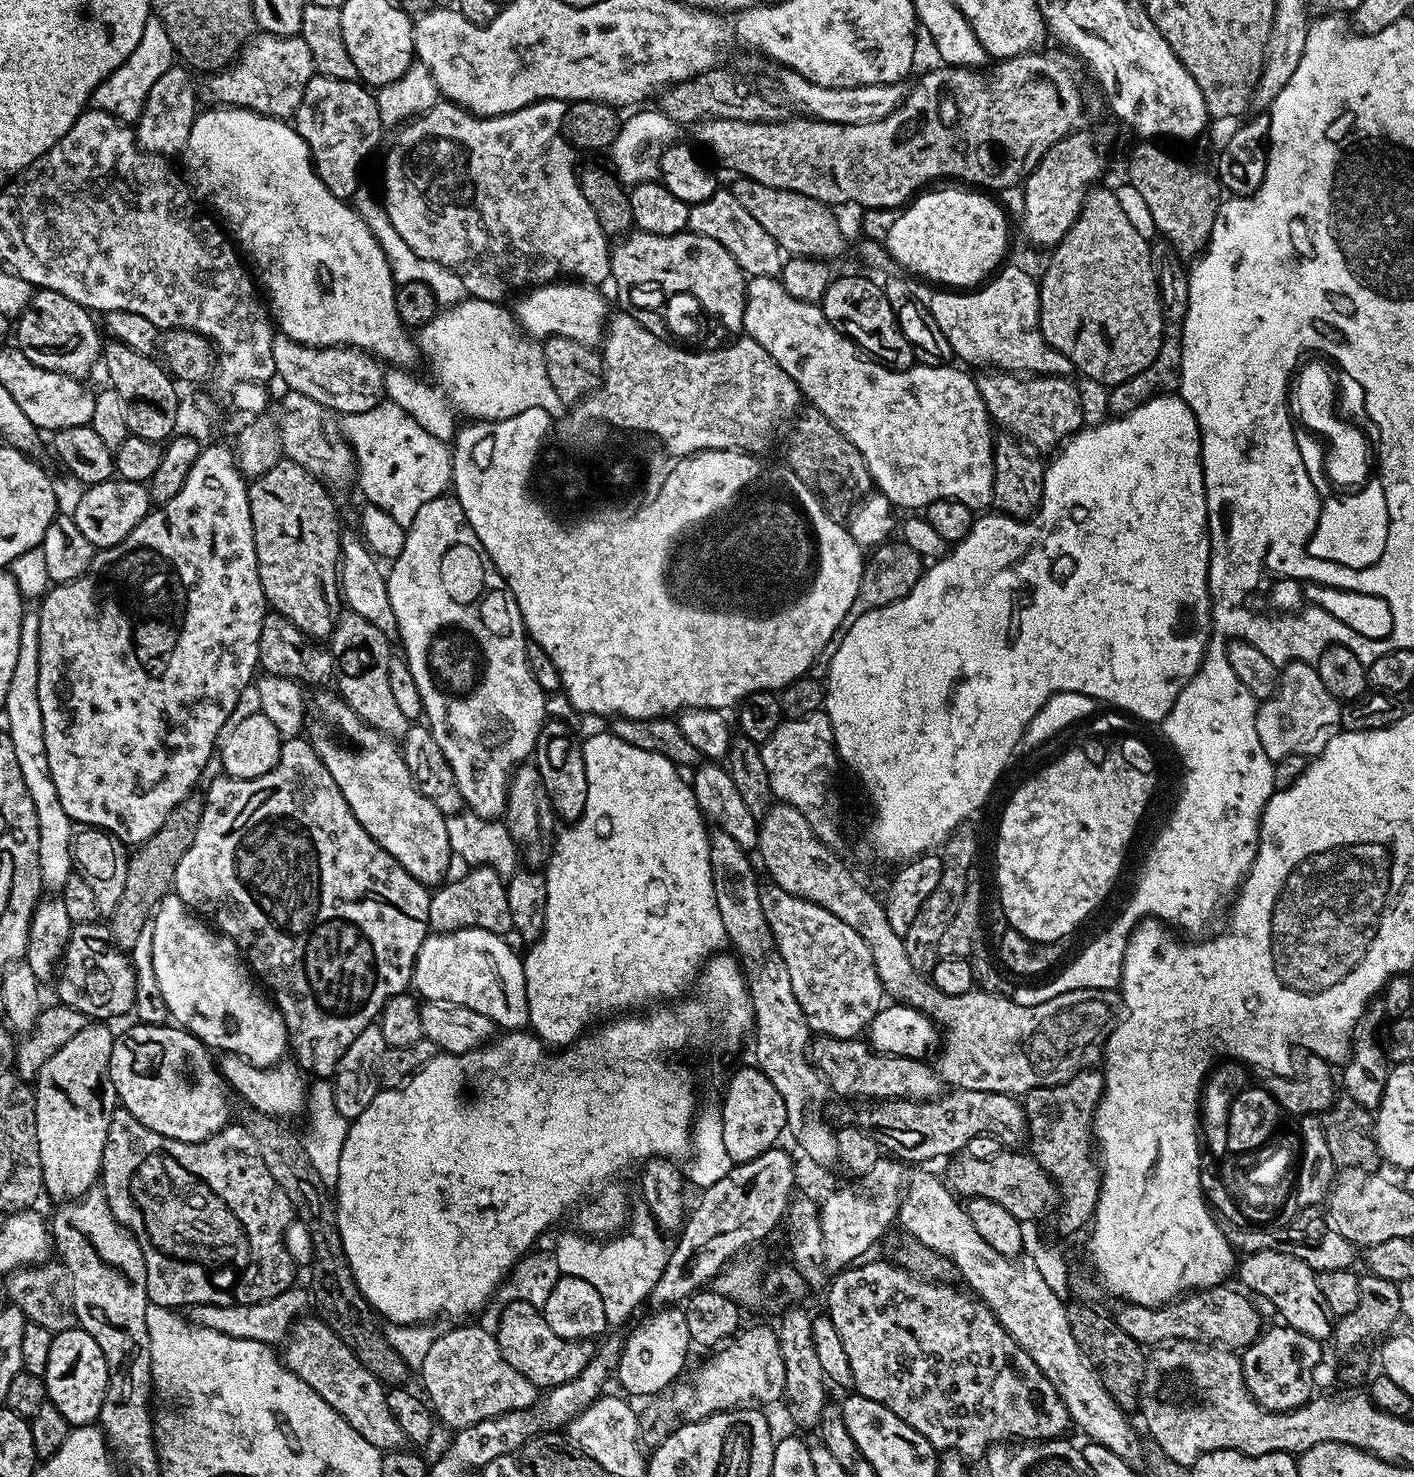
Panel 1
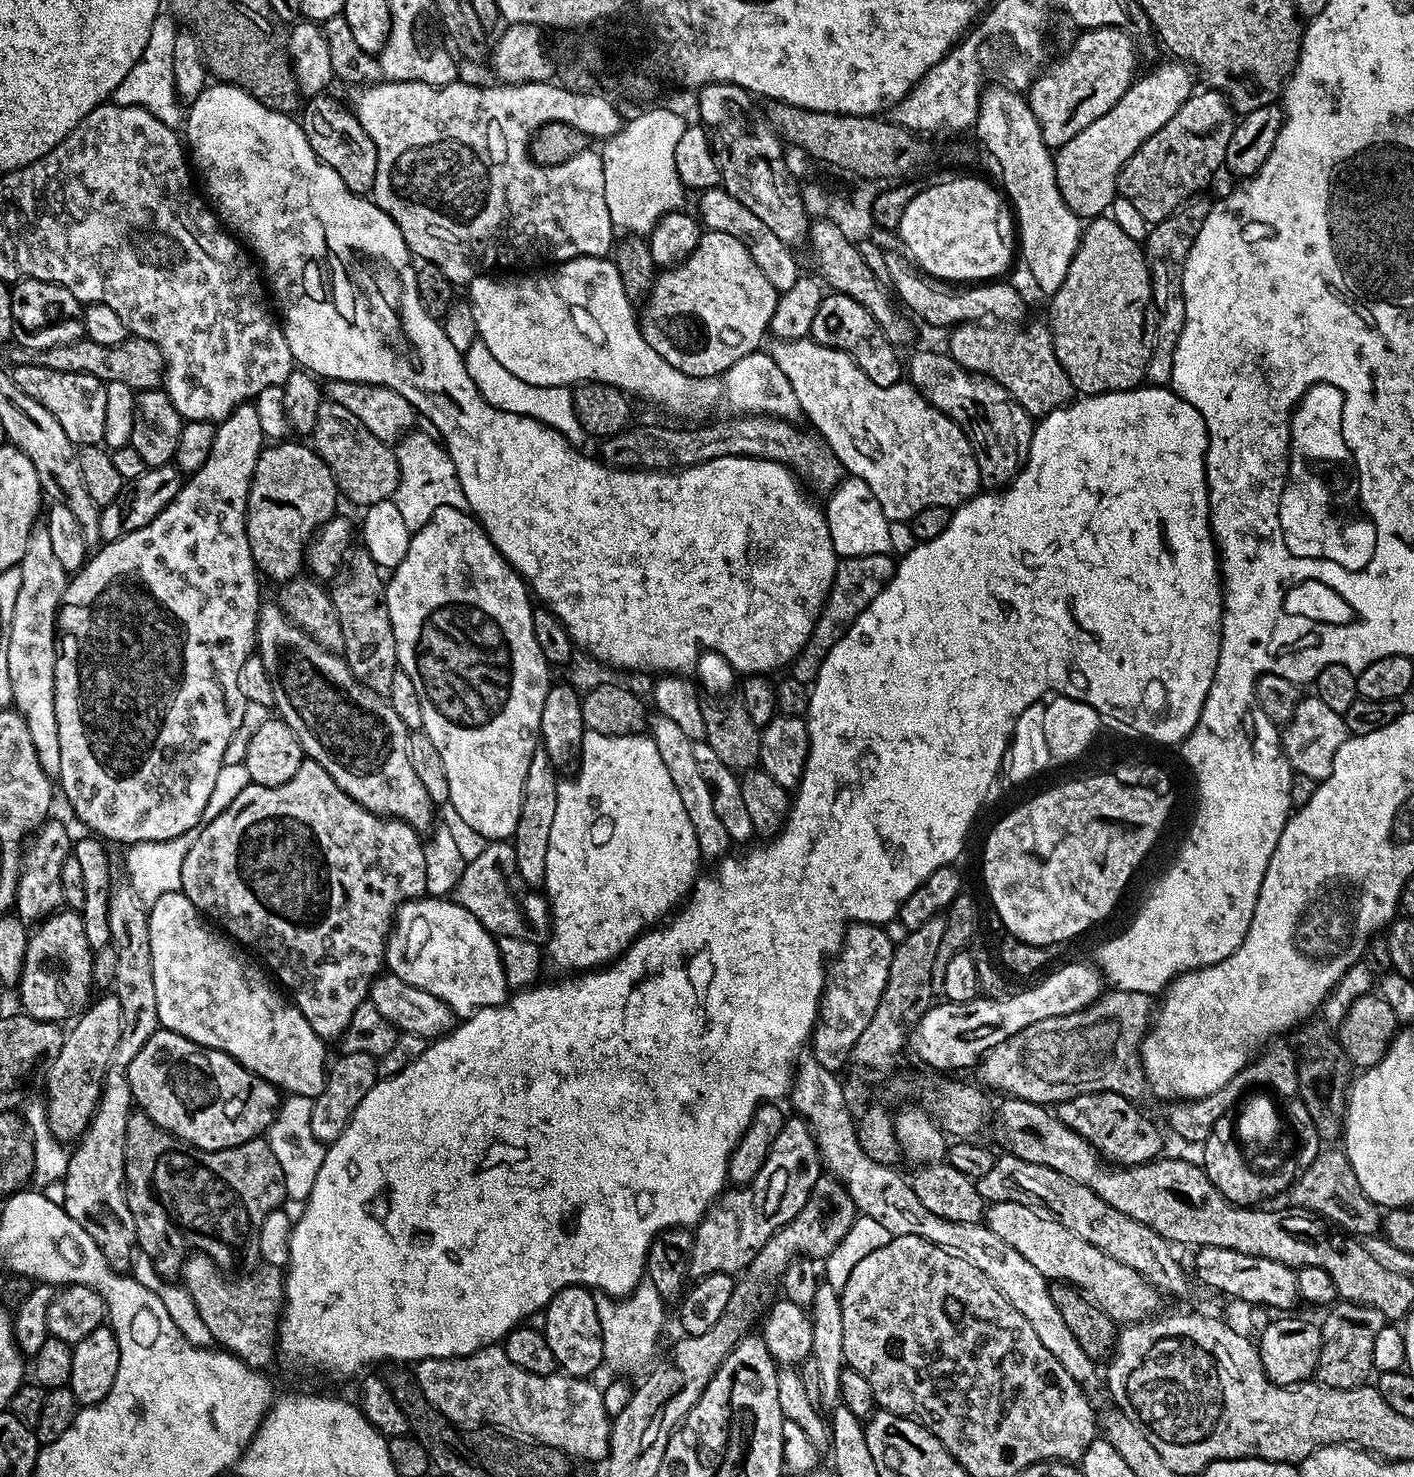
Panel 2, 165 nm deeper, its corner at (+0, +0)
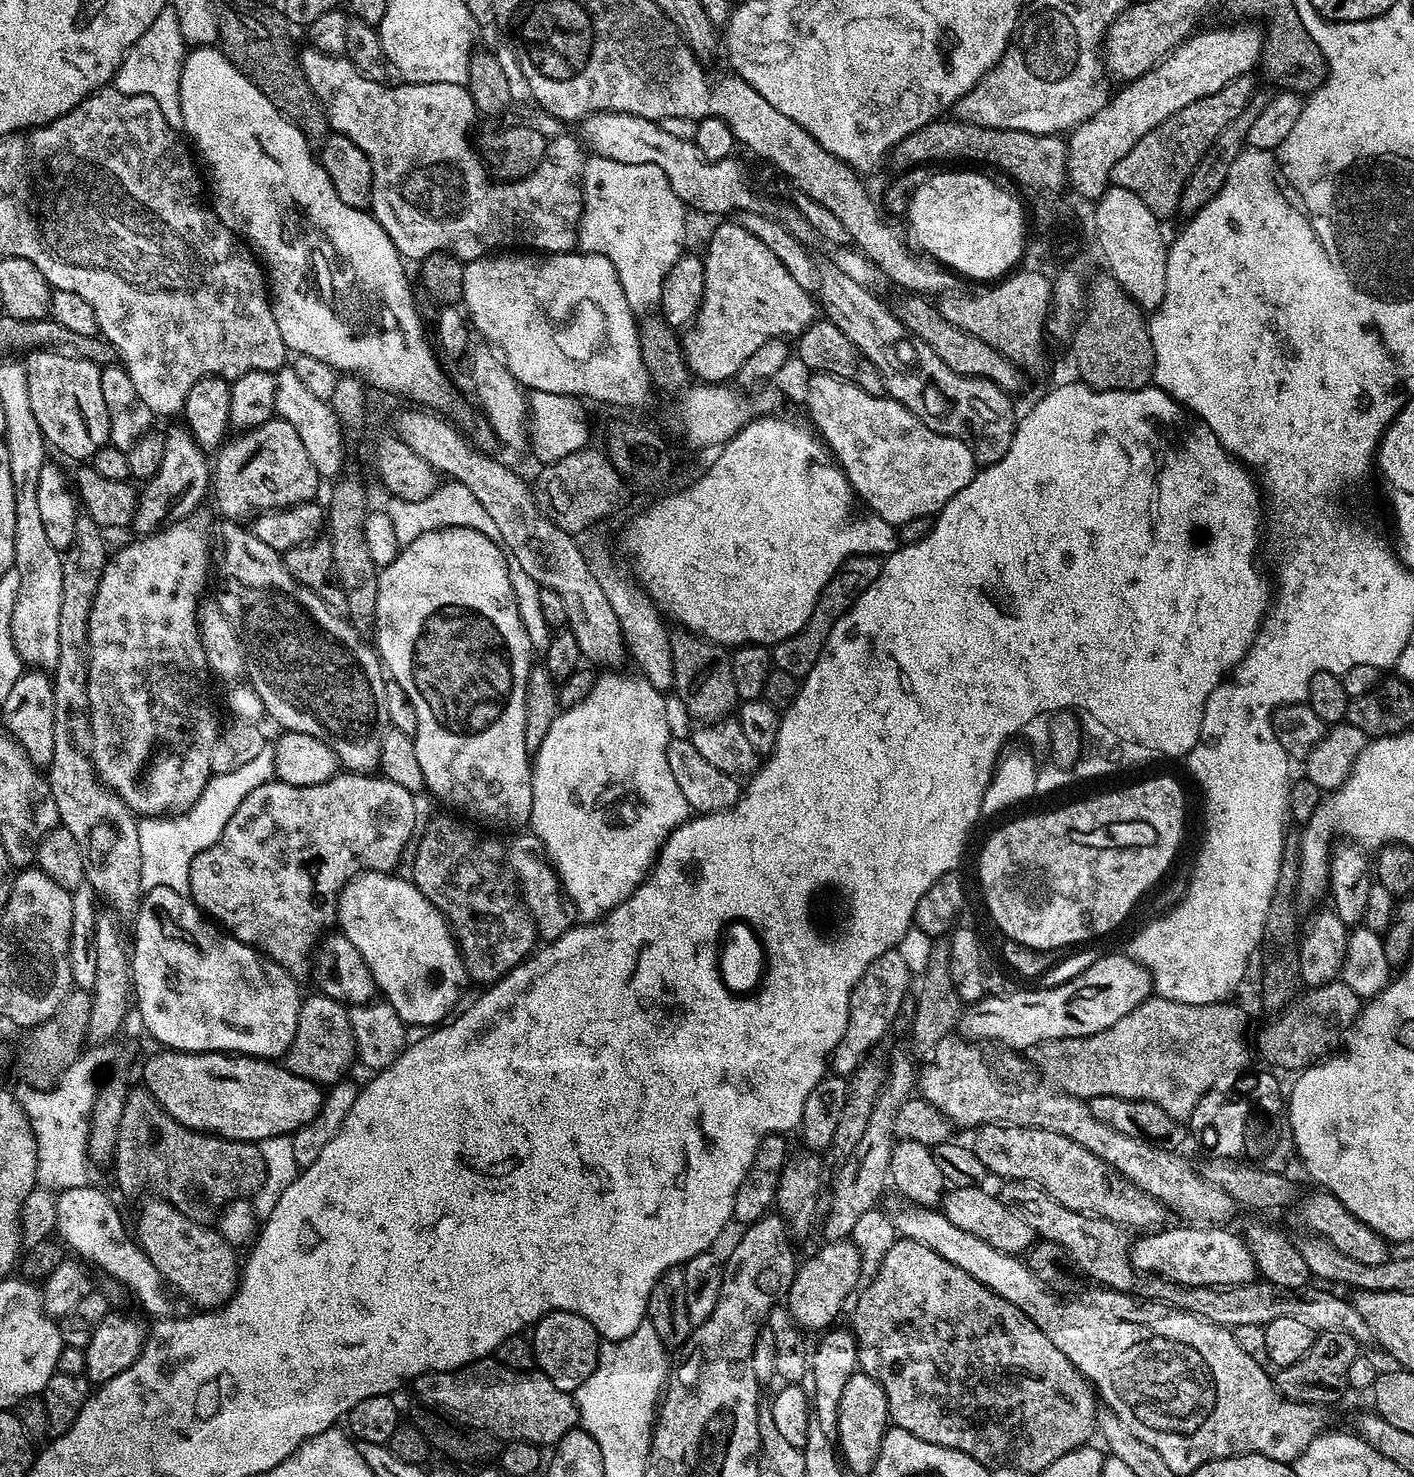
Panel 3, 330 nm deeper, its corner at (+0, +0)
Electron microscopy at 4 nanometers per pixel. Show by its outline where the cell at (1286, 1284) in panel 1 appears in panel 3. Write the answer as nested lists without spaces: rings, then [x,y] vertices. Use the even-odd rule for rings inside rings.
[[[1179,1226],[1180,1228],[1168,1228],[1152,1230],[1141,1240],[1133,1239],[1130,1244],[1130,1259],[1135,1271],[1141,1274],[1155,1274],[1163,1276],[1165,1280],[1181,1285],[1185,1288],[1194,1286],[1214,1286],[1222,1288],[1226,1284],[1247,1284],[1257,1275],[1256,1263],[1250,1254],[1250,1250],[1244,1244],[1243,1235],[1231,1232],[1228,1226]]]

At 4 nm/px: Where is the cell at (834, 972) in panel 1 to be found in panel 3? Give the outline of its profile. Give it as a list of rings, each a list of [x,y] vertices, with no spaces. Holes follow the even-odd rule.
[[[897,950],[882,954],[870,962],[866,974],[858,978],[850,994],[850,1014],[846,1022],[846,1034],[834,1046],[830,1057],[830,1068],[835,1075],[845,1078],[860,1069],[860,1065],[869,1059],[872,1047],[887,1034],[908,996],[908,987],[914,984],[914,975],[906,968],[905,960]]]

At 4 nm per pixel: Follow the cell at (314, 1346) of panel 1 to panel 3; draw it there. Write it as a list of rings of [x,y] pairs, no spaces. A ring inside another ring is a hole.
[[[148,1199],[152,1200],[146,1201],[136,1216],[134,1240],[146,1258],[154,1262],[158,1274],[177,1293],[180,1291],[190,1303],[197,1304],[197,1309],[215,1310],[228,1303],[238,1283],[237,1249],[215,1227],[192,1220],[164,1200]]]

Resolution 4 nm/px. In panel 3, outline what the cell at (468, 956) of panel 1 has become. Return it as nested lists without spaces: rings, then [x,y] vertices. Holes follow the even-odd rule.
[[[371,871],[353,876],[336,901],[338,928],[347,940],[354,942],[354,950],[358,950],[366,962],[377,989],[387,1004],[396,1011],[398,1018],[408,1026],[436,1026],[460,1000],[460,987],[466,984],[464,958],[442,913],[416,889],[411,879],[404,877],[403,880],[396,875]]]

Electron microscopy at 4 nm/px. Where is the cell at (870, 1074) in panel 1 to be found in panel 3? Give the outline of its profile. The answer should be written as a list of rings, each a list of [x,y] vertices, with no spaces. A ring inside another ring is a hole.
[[[1004,1123],[981,1124],[975,1129],[974,1134],[976,1137],[970,1140],[970,1147],[978,1154],[978,1162],[982,1162],[985,1173],[992,1175],[993,1172],[994,1175],[1001,1176],[999,1178],[1001,1181],[1022,1180],[1025,1184],[1037,1184],[1043,1192],[1050,1194],[1050,1198],[1062,1202],[1062,1206],[1066,1206],[1070,1210],[1078,1210],[1087,1216],[1097,1216],[1103,1220],[1109,1220],[1125,1230],[1133,1230],[1132,1228],[1152,1230],[1165,1223],[1163,1220],[1166,1205],[1162,1200],[1144,1192],[1139,1186],[1121,1176],[1119,1172],[1113,1171],[1109,1164],[1098,1155],[1092,1154],[1090,1150],[1084,1149],[1062,1134]]]

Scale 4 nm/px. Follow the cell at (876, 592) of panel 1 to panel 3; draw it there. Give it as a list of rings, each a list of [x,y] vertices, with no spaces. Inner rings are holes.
[[[879,556],[850,557],[822,590],[810,618],[806,618],[806,626],[802,626],[802,630],[798,630],[798,634],[794,634],[792,639],[779,640],[777,644],[771,645],[771,667],[790,674],[798,682],[803,681],[810,674],[810,670],[814,670],[834,626],[850,611],[854,602],[858,602],[861,594],[870,590],[870,586],[878,578],[881,563]]]

